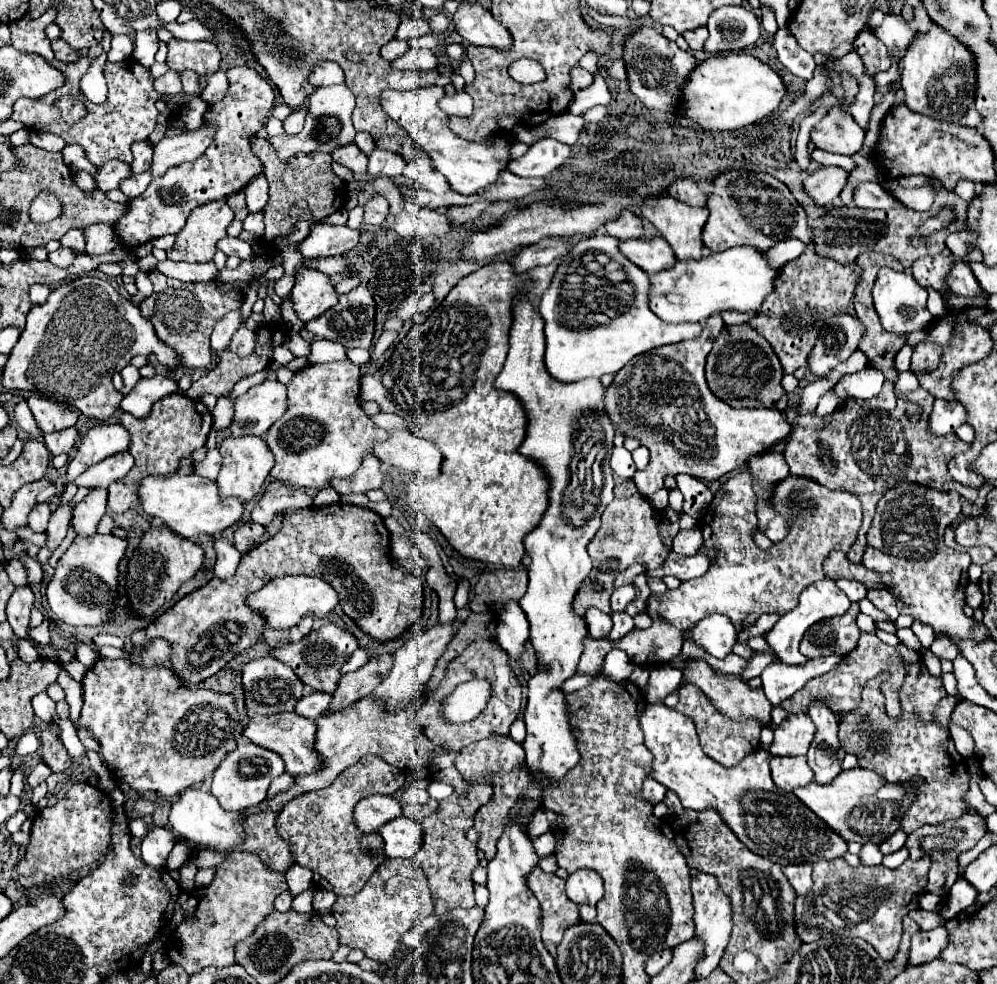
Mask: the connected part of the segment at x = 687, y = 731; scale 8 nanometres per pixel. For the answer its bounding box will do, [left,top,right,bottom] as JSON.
[640,704,846,864]

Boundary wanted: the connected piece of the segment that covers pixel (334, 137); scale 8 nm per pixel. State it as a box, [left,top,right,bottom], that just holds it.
[266,84,356,163]

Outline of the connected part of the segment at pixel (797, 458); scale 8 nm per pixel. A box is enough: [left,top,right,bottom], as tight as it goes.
[784,390,978,564]

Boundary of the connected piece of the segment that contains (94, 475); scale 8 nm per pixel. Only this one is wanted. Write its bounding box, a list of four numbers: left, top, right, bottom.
[76,452,134,488]

